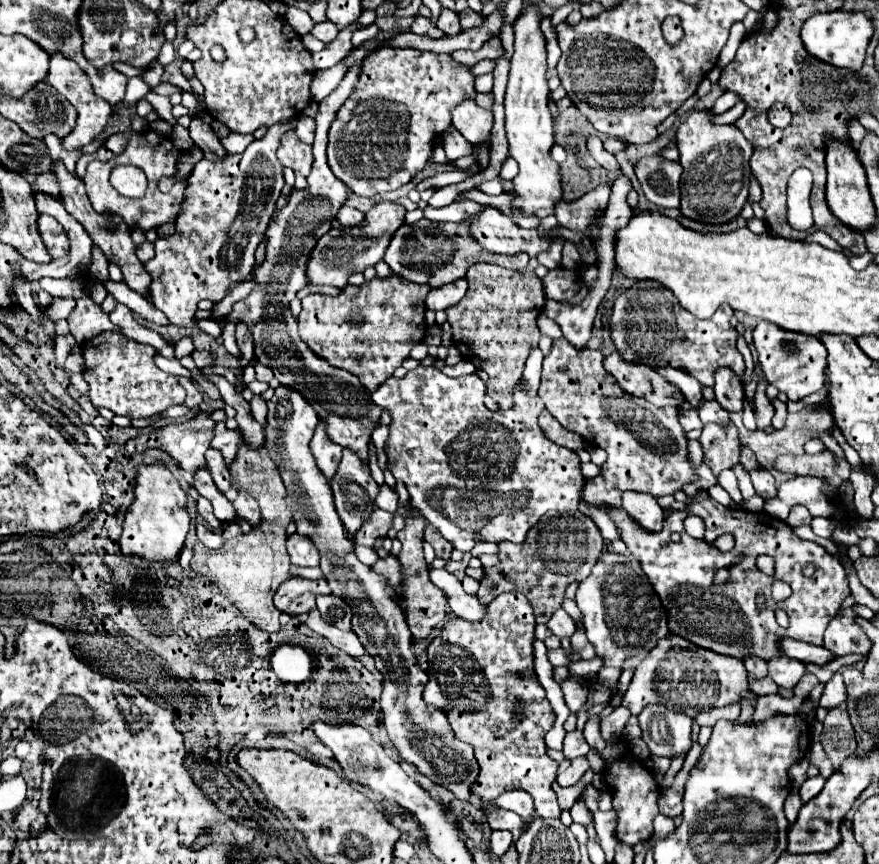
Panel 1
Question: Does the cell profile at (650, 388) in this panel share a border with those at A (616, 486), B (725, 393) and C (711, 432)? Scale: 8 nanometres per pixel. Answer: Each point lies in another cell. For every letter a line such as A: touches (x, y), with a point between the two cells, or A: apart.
A: touches (611, 375)
B: apart
C: apart

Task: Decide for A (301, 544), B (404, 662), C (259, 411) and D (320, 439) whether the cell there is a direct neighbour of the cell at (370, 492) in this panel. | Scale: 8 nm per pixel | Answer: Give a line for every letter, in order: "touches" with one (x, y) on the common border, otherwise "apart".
A: apart
B: touches (337, 510)
C: apart
D: touches (337, 464)

